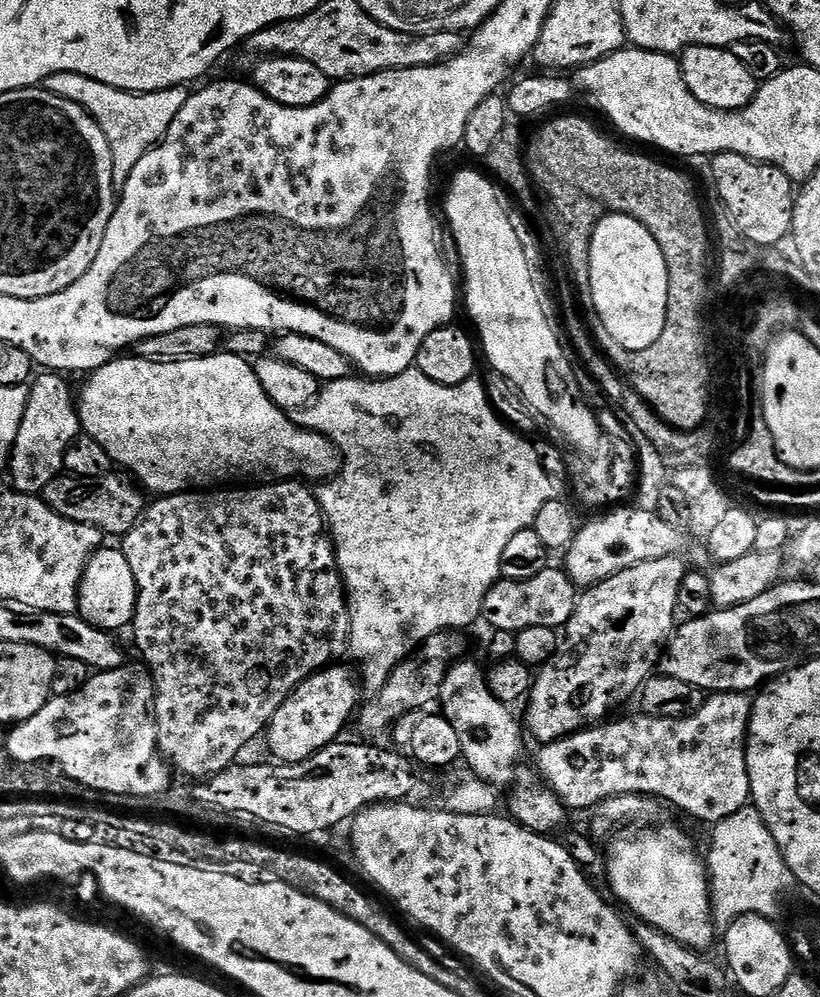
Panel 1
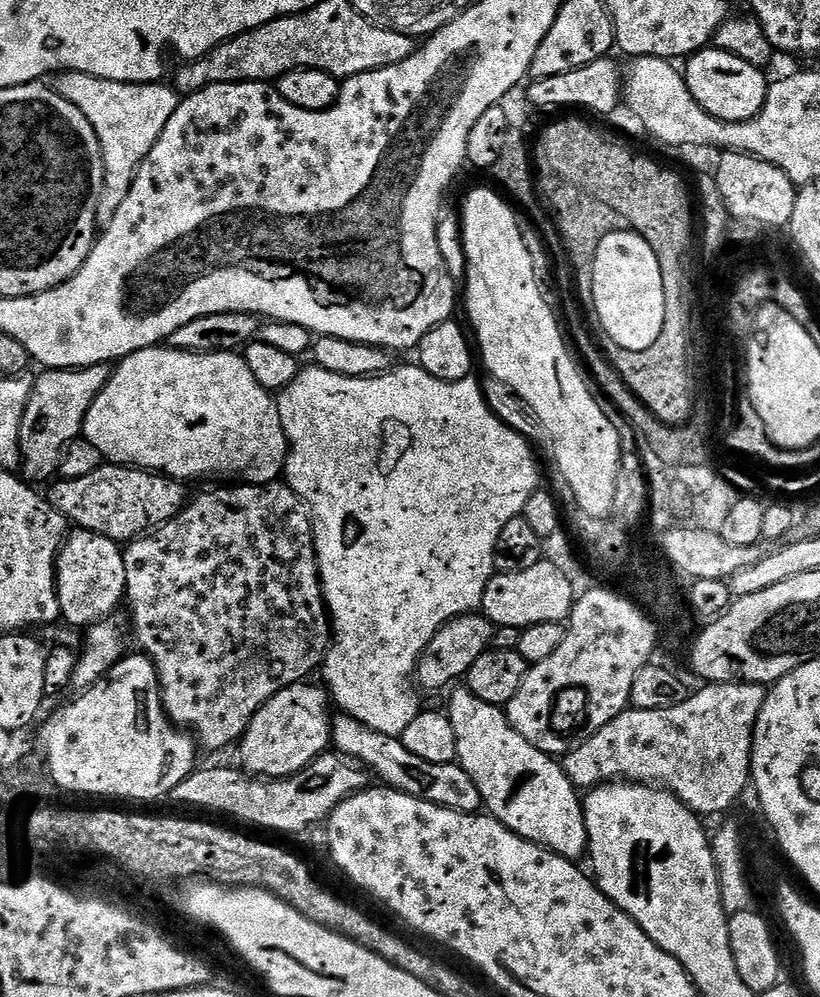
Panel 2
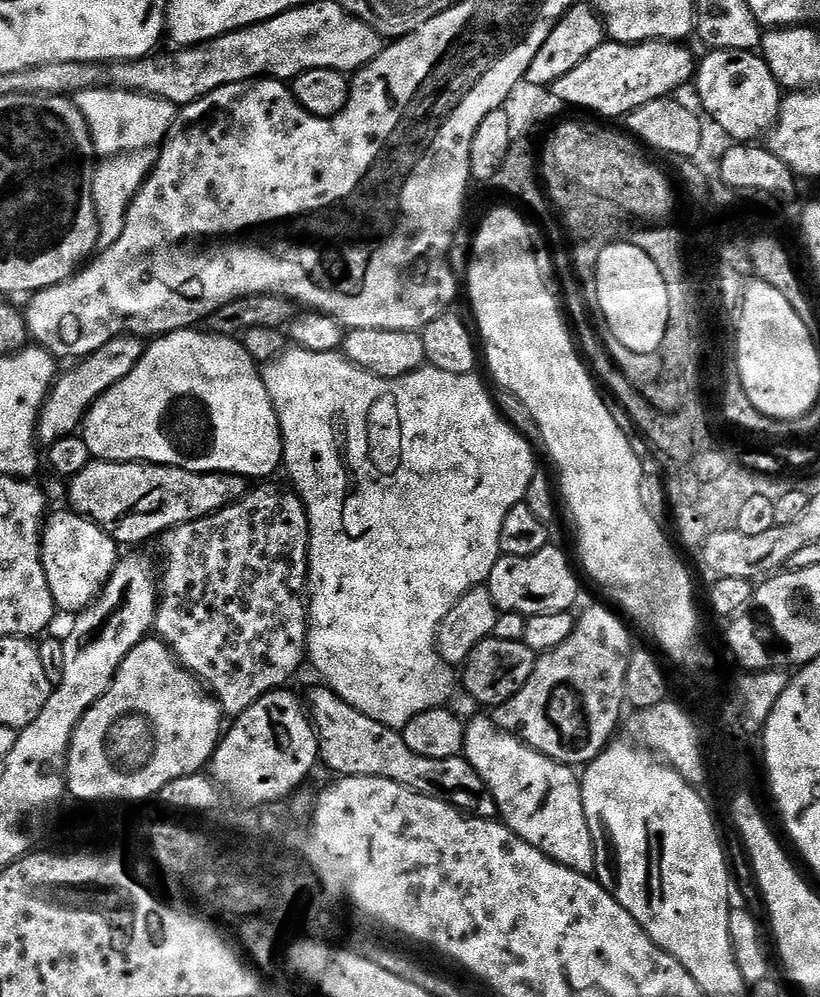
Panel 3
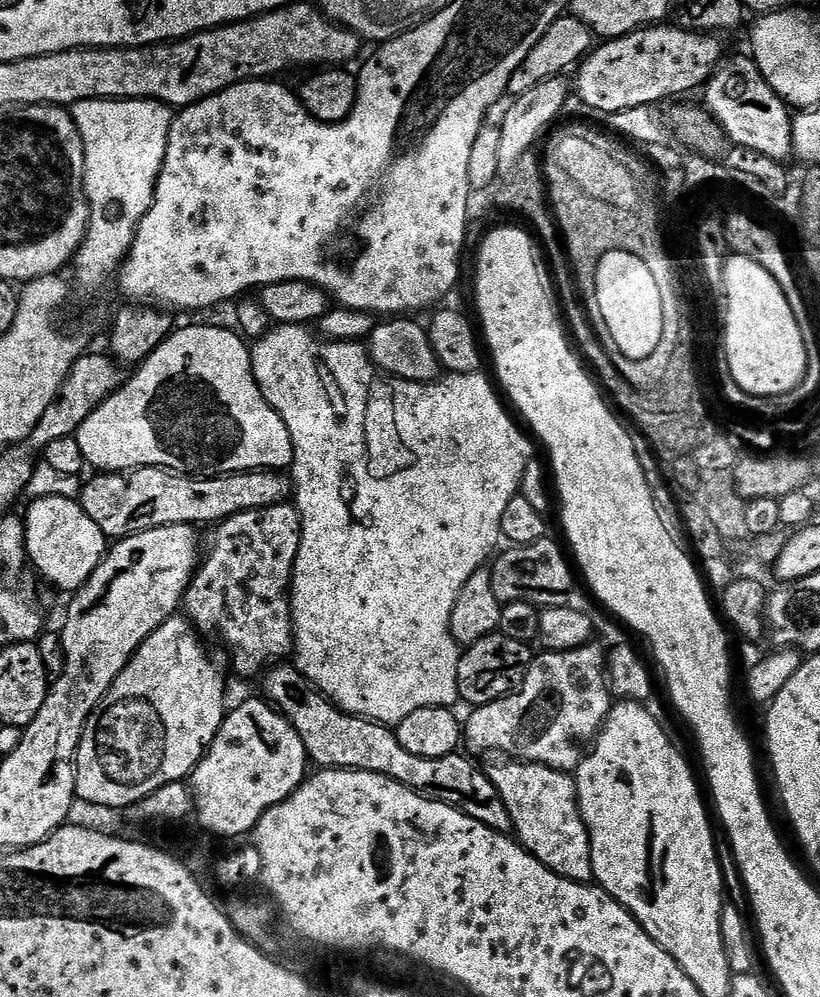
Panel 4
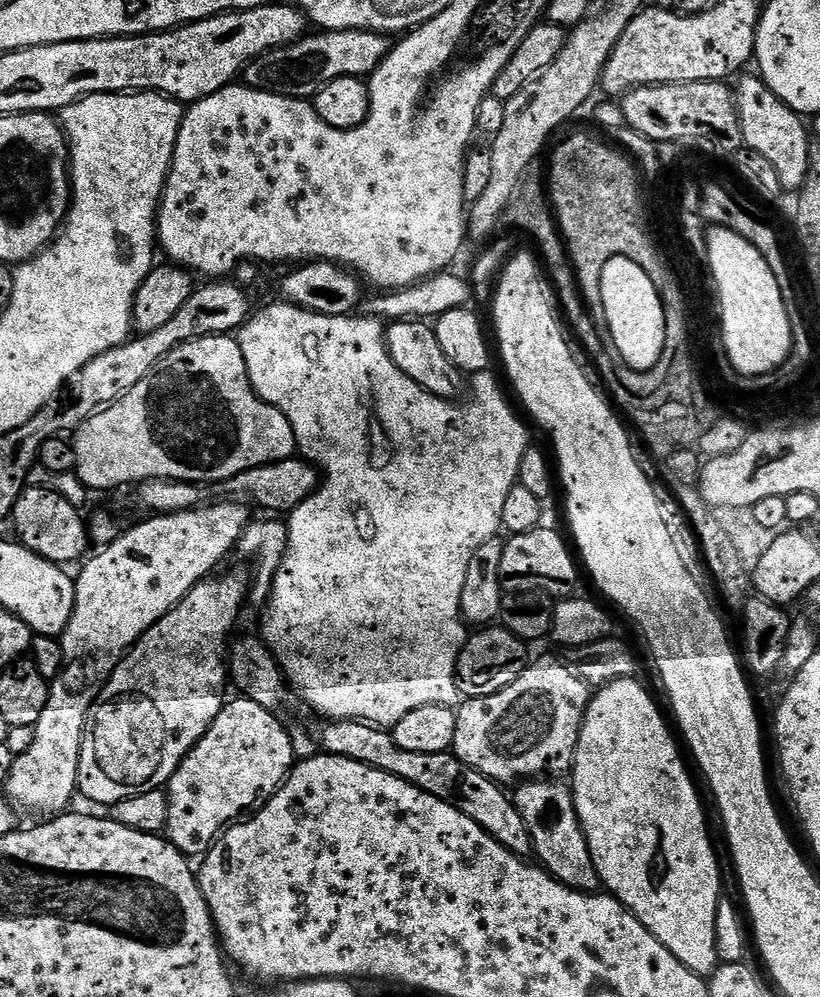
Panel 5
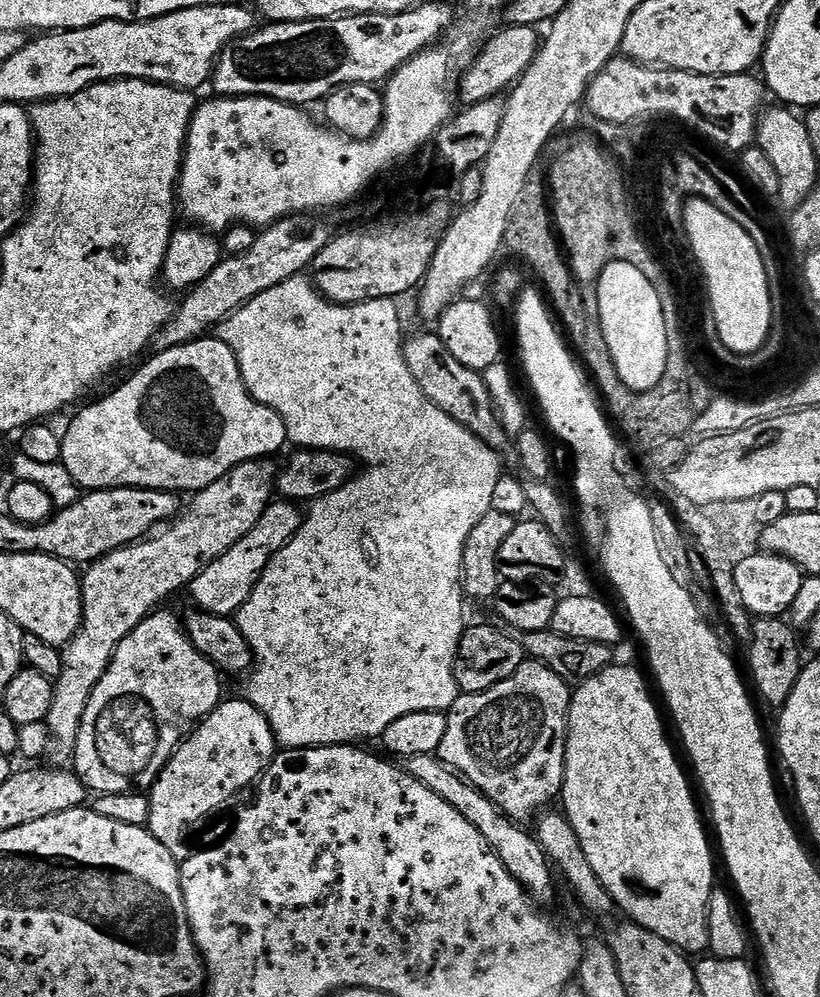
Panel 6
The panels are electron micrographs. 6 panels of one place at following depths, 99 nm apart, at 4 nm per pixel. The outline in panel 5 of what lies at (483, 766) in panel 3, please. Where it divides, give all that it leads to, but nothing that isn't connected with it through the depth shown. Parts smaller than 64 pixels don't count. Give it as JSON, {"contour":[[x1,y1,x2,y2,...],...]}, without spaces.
{"contour":[[533,778,521,783,514,792,516,809,526,822,526,830,530,830,535,859,552,875,553,880,576,892,599,893,602,888,600,875,576,813,572,789,567,783,560,783,564,782,552,778]]}

